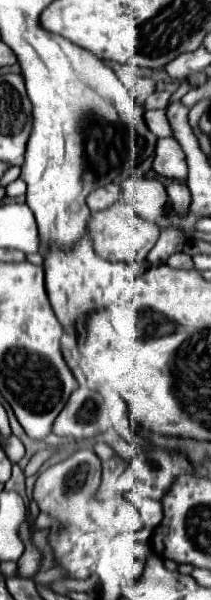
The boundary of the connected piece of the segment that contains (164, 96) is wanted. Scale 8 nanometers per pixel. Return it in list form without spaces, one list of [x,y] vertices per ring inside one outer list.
[[[155,91],[145,99],[145,109],[167,109],[171,99],[169,91]]]

